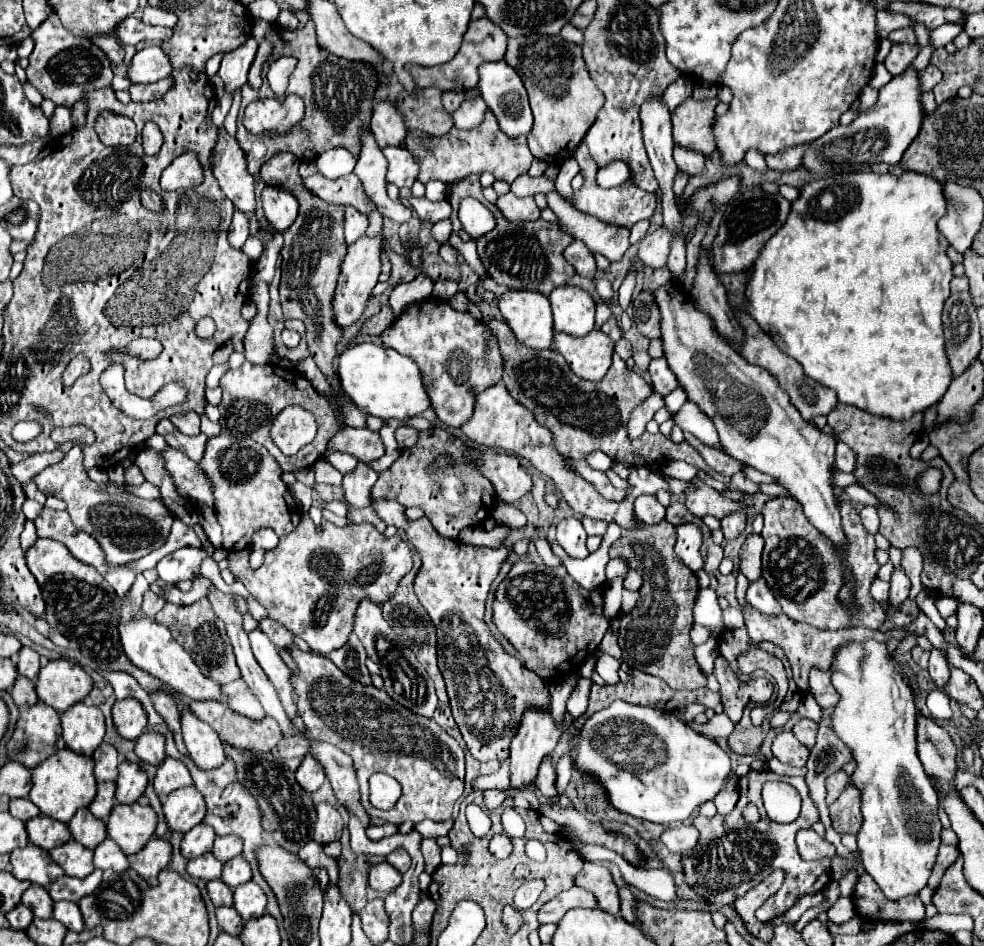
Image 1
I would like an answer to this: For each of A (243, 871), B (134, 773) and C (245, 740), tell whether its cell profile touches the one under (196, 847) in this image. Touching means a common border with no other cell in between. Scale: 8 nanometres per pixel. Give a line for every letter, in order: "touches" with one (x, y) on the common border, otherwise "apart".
A: apart
B: apart
C: apart

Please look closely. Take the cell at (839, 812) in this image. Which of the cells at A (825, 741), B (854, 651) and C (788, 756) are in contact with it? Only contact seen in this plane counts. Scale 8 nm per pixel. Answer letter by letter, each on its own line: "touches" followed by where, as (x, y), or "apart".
A: touches (831, 822)
B: touches (860, 804)
C: apart

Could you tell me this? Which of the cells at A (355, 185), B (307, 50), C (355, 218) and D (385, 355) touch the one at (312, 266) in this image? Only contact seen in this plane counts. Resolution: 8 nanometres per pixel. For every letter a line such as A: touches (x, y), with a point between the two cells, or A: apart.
A: touches (319, 196)
B: touches (276, 153)
C: touches (343, 227)
D: touches (337, 372)

